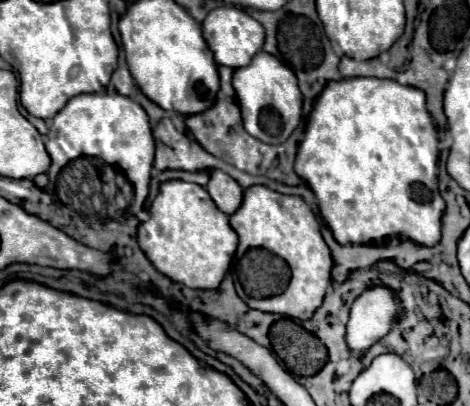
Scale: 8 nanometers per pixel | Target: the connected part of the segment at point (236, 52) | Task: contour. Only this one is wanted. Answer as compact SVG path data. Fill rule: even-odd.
M232 5L230 7L216 7L202 21L202 37L208 43L210 51L214 53L214 59L218 65L238 69L238 67L248 65L252 55L262 49L264 27L256 19L252 19L246 11L242 11L238 7L232 7Z

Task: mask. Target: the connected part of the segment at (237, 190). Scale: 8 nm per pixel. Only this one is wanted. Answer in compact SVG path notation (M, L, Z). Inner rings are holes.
M220 169L210 171L210 181L206 185L206 191L210 193L216 207L226 215L232 215L242 203L242 187L228 173Z

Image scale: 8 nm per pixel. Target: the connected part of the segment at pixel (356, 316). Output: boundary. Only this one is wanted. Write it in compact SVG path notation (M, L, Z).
M374 285L364 289L352 309L346 325L346 341L354 353L364 353L370 345L380 341L398 319L400 305L396 291L386 285Z

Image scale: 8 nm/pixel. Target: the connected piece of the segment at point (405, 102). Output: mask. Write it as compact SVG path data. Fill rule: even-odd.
M352 77L328 81L322 89L310 113L306 137L298 147L294 169L314 191L320 215L340 245L371 242L383 245L394 236L420 245L436 245L440 241L440 215L444 211L444 199L438 193L436 161L438 137L426 111L424 93L390 79Z

